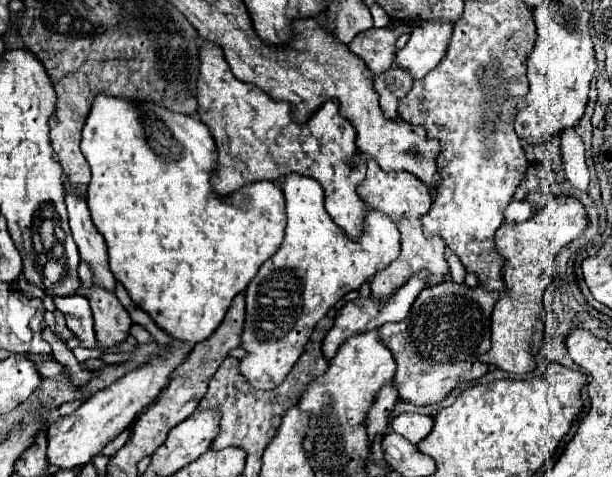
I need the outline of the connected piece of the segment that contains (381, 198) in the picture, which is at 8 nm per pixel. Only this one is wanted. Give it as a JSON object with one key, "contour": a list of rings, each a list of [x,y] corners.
{"contour":[[[359,152],[359,156],[365,158],[365,162],[367,162],[367,178],[357,186],[359,196],[365,200],[365,204],[373,204],[373,206],[381,208],[385,214],[389,214],[393,218],[393,222],[399,226],[399,232],[401,232],[401,254],[387,268],[383,268],[381,272],[377,272],[373,276],[371,294],[377,296],[377,298],[385,298],[385,296],[393,294],[409,276],[413,276],[421,268],[427,268],[427,270],[433,272],[433,284],[443,282],[445,276],[449,274],[449,266],[447,266],[445,256],[443,256],[445,240],[441,240],[439,236],[427,238],[421,230],[421,220],[419,220],[431,208],[429,186],[425,182],[421,182],[411,172],[385,172],[367,154]]]}

